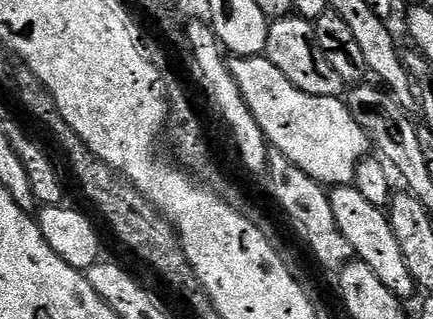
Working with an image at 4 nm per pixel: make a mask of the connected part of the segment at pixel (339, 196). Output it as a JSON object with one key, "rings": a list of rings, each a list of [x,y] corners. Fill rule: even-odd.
{"rings":[[[341,185],[332,188],[329,193],[333,207],[333,219],[337,219],[337,227],[345,239],[349,239],[352,254],[358,260],[369,263],[370,269],[377,274],[377,279],[389,287],[399,298],[408,299],[417,293],[413,275],[409,271],[409,263],[405,263],[405,255],[401,255],[401,243],[397,243],[397,235],[393,235],[390,216],[384,210],[373,207],[365,195],[354,185]]]}

